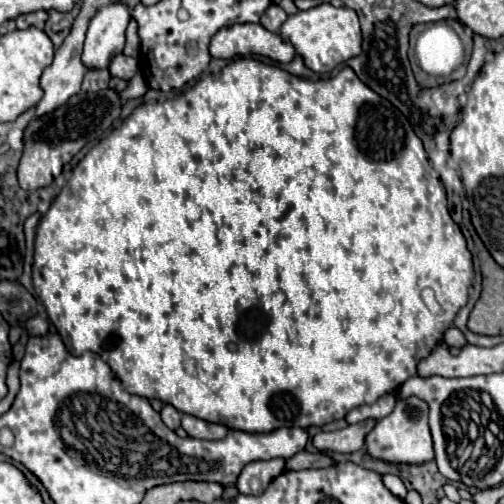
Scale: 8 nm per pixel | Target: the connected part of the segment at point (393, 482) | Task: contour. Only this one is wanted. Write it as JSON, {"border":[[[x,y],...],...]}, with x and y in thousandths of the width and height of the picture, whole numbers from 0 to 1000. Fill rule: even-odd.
{"border":[[[766,940],[762,944],[762,964],[786,984],[786,988],[794,988],[794,992],[802,992],[806,988],[806,964],[798,960],[798,952],[790,948],[790,944],[778,944],[778,940]]]}

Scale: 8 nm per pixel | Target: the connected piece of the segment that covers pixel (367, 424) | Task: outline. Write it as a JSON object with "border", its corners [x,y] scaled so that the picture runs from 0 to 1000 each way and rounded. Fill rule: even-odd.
{"border":[[[722,833],[679,853],[631,857],[619,869],[623,889],[635,897],[706,897],[722,885],[722,865],[742,849],[746,833]]]}

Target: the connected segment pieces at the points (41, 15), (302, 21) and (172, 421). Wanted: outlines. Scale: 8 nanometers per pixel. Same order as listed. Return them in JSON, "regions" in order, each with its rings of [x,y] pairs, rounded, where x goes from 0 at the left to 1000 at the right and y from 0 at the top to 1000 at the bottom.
{"regions":[[[[75,20],[75,24],[52,28],[52,32],[48,32],[48,40],[52,40],[56,56],[60,56],[60,52],[71,52],[71,56],[79,56],[79,52],[83,52],[83,48],[95,40],[95,24],[87,24],[87,20]]],[[[631,8],[615,20],[595,20],[560,48],[556,71],[583,87],[587,103],[603,115],[607,131],[623,143],[655,143],[671,127],[702,115],[718,103],[718,60],[710,28],[687,12],[667,16],[659,8]]],[[[325,802],[325,810],[317,813],[317,825],[321,825],[321,837],[325,837],[333,849],[349,853],[349,849],[357,845],[361,817],[357,817],[357,813],[349,813],[345,806],[337,806],[337,802]]]]}

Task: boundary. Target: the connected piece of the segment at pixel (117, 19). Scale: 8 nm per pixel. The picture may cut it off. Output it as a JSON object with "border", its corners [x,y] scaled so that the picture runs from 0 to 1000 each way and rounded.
{"border":[[[218,4],[190,24],[190,32],[179,40],[167,79],[163,127],[171,135],[214,135],[222,115],[246,95],[246,60],[254,40],[254,16],[238,4]]]}

